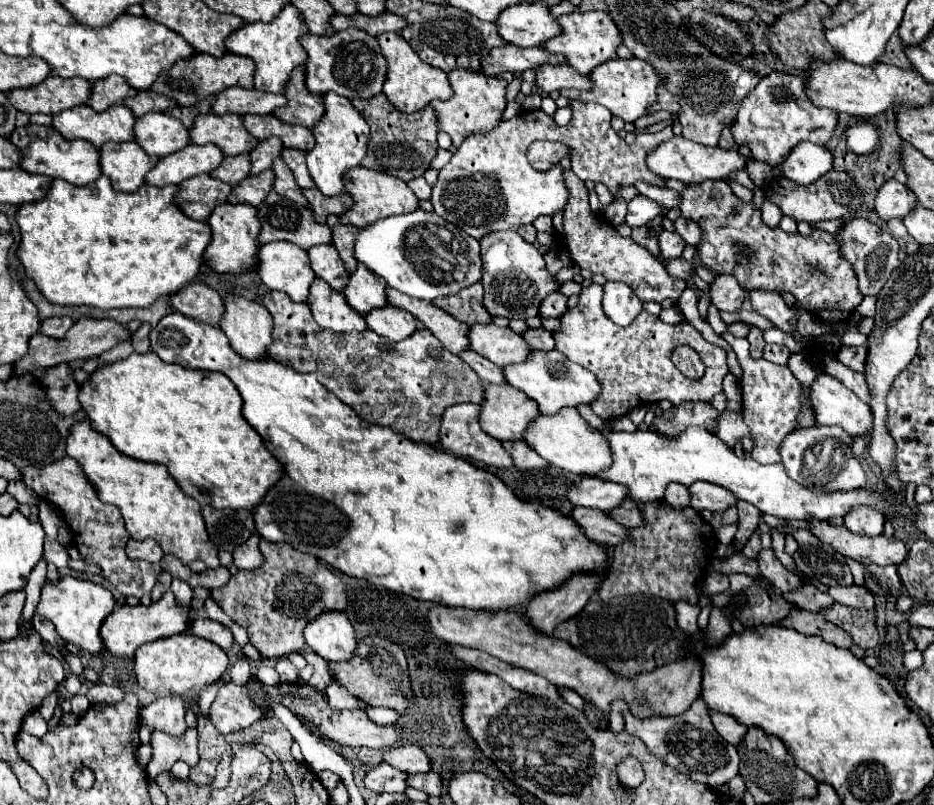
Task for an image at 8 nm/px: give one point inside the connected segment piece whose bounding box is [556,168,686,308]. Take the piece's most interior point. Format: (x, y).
(592, 242)

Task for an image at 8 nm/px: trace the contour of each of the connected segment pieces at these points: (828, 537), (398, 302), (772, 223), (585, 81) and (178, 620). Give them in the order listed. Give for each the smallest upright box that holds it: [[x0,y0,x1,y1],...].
[[806,518,908,566],[386,288,468,354],[762,200,782,228],[534,64,590,92],[102,590,192,658]]

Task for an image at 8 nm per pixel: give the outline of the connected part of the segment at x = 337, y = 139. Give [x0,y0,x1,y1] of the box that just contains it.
[306,92,370,196]

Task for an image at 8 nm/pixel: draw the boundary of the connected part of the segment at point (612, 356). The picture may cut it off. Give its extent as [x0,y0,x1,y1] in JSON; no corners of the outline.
[552,284,728,420]

